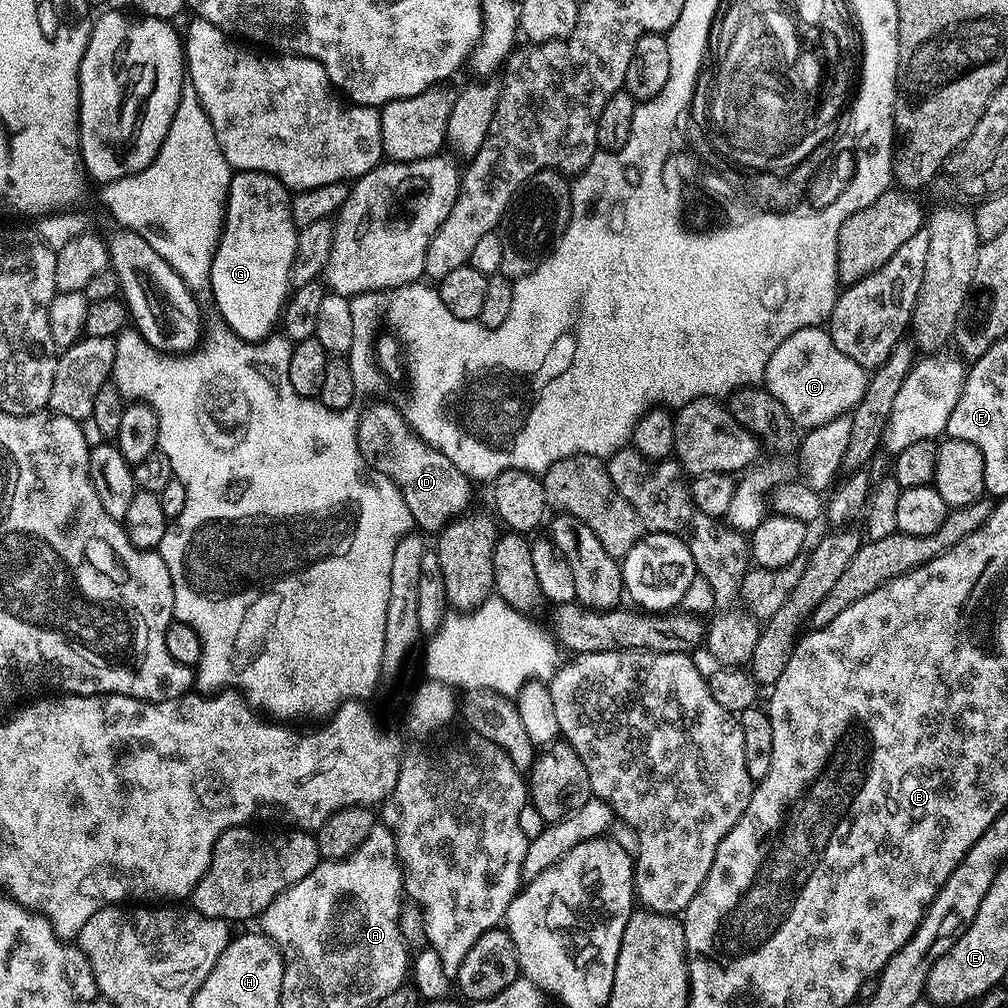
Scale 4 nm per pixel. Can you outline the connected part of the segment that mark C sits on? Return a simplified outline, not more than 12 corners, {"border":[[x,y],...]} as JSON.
{"border":[[818,327],[770,354],[762,384],[797,429],[851,413],[866,369]]}

